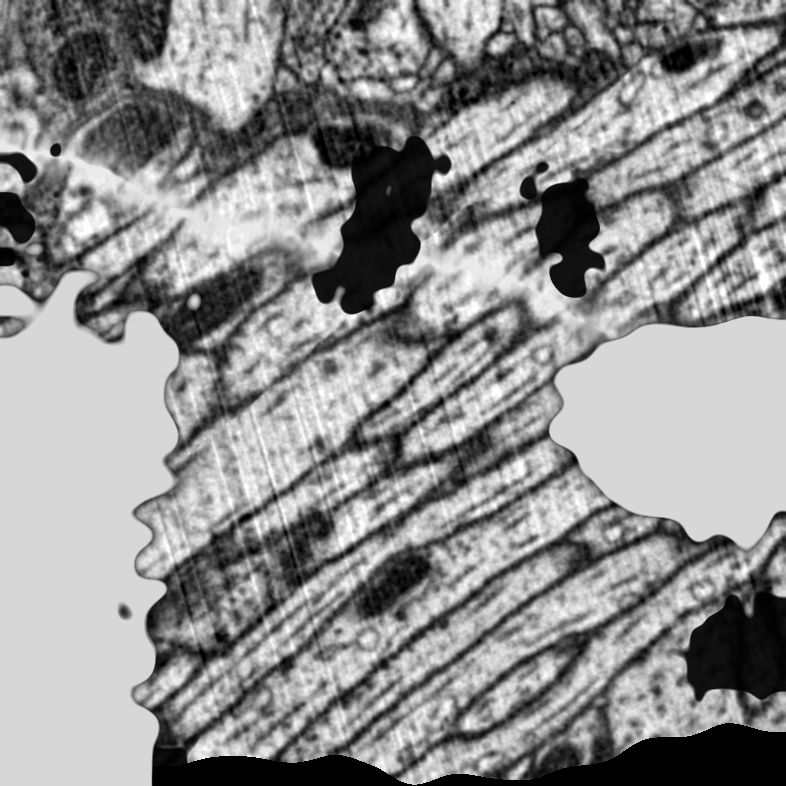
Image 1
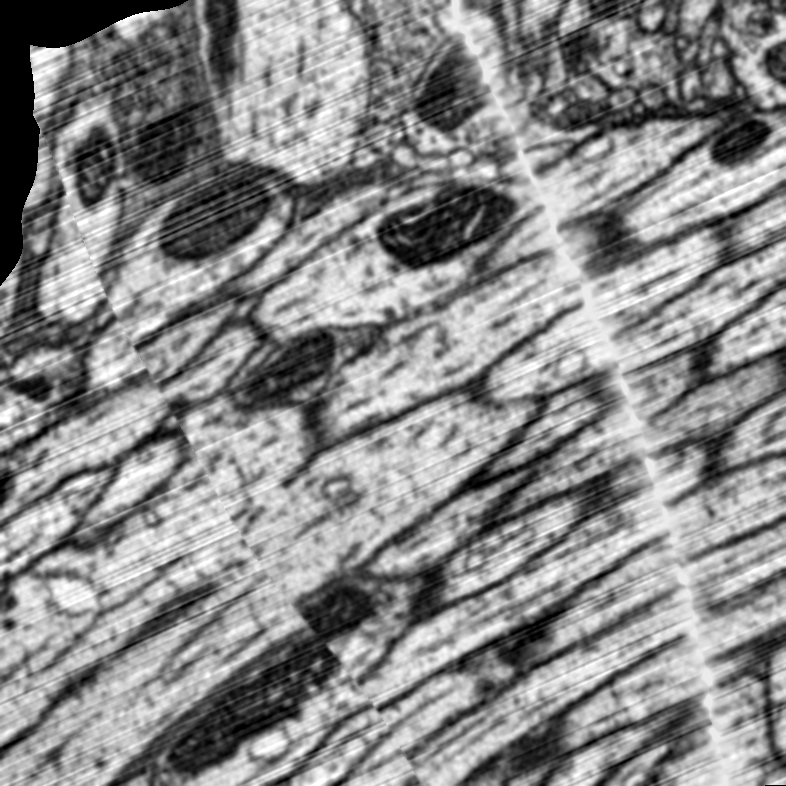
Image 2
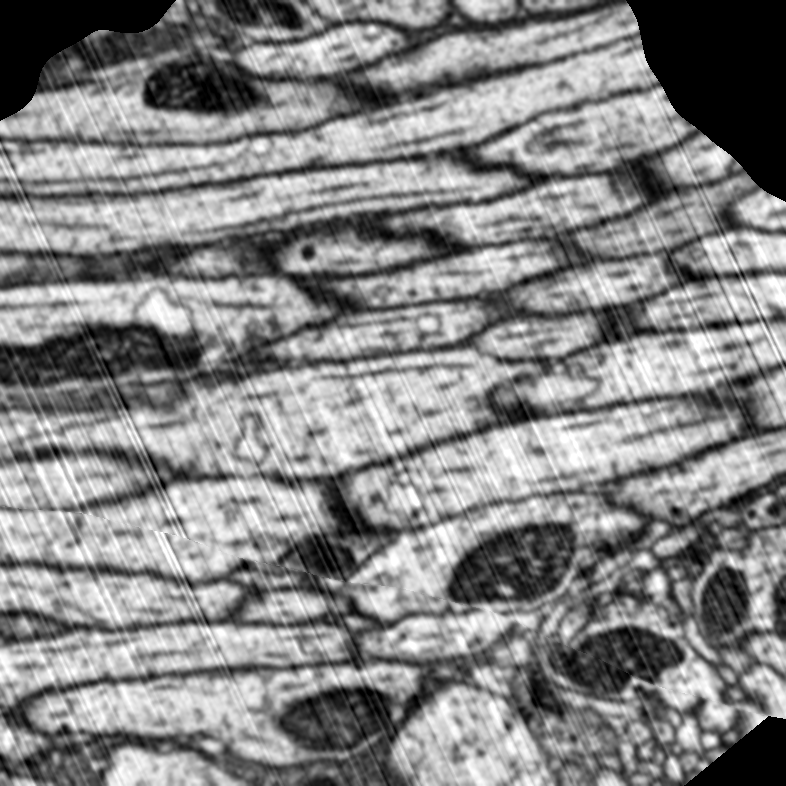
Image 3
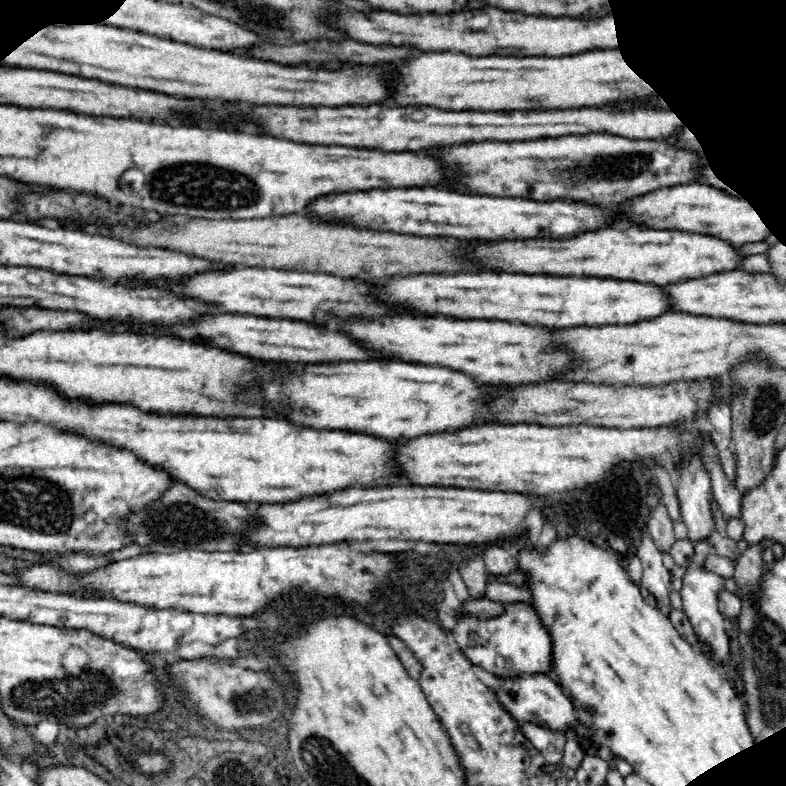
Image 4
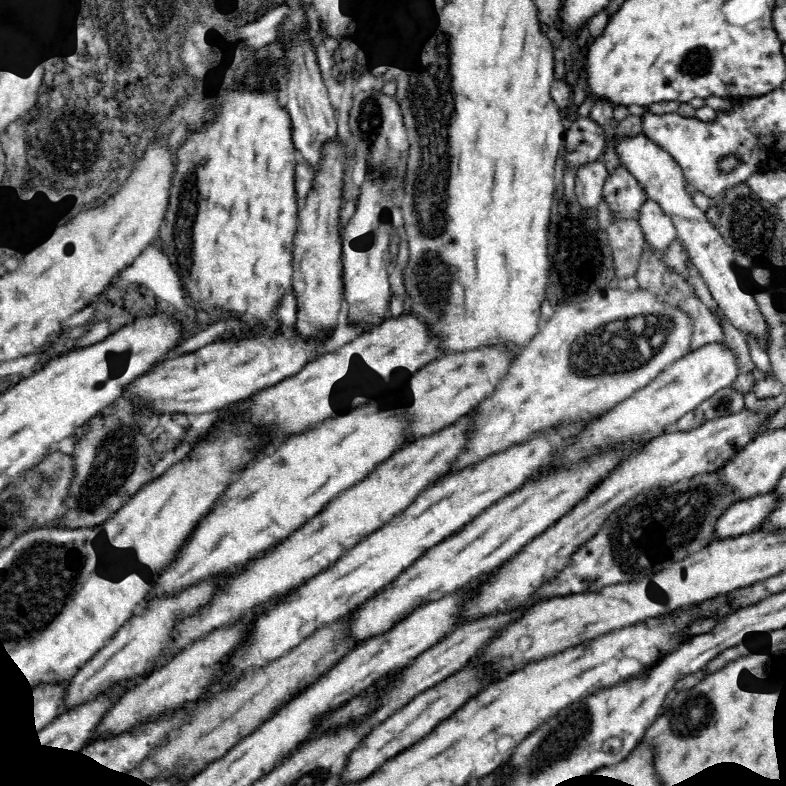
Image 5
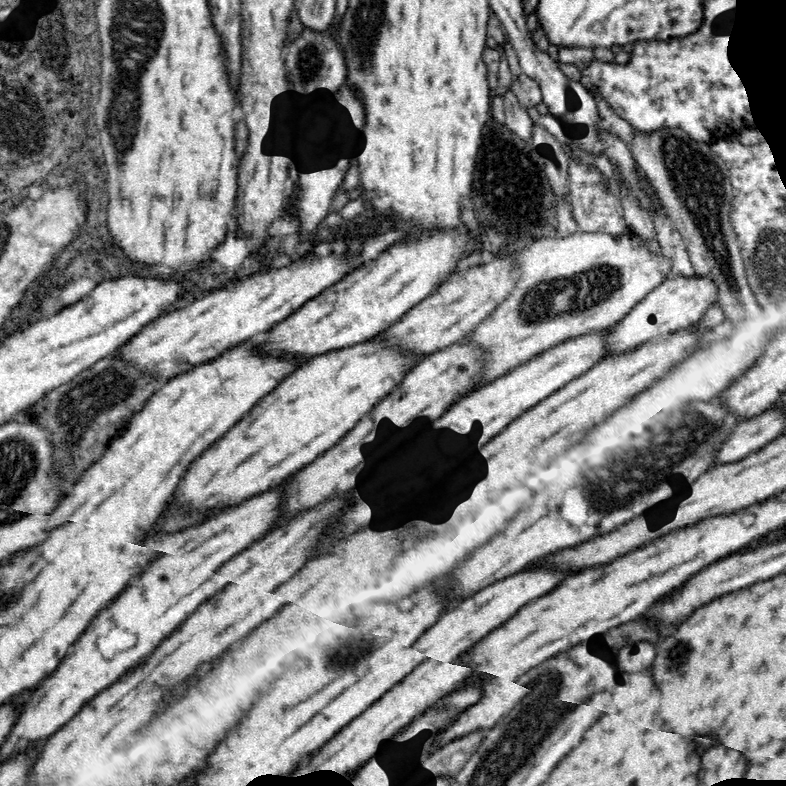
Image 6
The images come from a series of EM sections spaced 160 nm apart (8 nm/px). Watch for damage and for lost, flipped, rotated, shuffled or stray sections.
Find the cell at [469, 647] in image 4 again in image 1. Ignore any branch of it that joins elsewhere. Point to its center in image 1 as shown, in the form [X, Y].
[379, 36]

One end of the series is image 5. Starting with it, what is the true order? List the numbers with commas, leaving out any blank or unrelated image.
5, 6, 4, 1, 2, 3

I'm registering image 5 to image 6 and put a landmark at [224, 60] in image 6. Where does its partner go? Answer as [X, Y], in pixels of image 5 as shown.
[293, 81]

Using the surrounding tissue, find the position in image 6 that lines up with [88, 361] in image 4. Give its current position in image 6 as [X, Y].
[156, 563]

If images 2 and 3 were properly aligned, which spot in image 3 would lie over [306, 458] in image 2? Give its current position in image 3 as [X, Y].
[248, 483]

